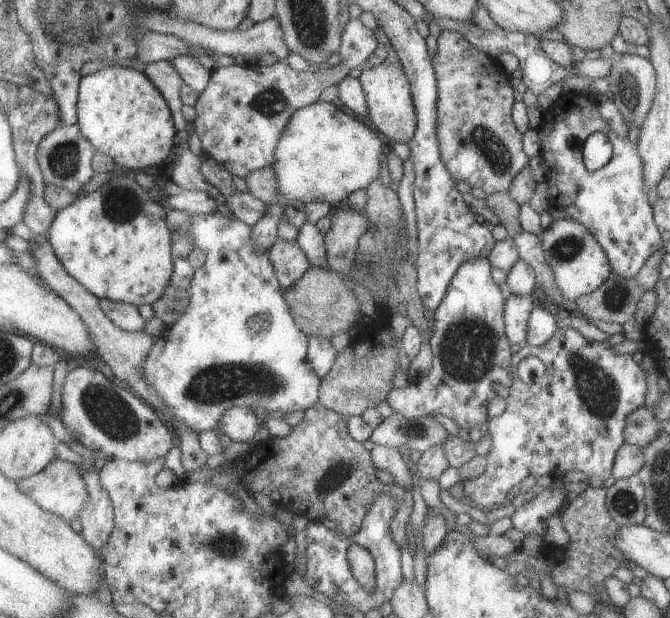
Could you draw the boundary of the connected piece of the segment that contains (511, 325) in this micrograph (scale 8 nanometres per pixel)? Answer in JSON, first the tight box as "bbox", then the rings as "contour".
{"bbox":[505,294,532,345],"contour":[[[508,294],[505,312],[507,338],[511,344],[527,345],[529,340],[529,320],[531,319],[532,296]]]}

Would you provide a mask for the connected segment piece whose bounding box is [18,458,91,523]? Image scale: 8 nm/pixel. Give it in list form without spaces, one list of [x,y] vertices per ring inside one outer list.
[[[56,458],[47,466],[46,470],[25,478],[18,484],[21,491],[33,498],[42,507],[42,510],[53,512],[55,516],[61,516],[63,520],[67,520],[69,523],[73,522],[75,518],[80,518],[91,500],[91,494],[87,489],[87,482],[83,478],[81,466],[61,458]]]

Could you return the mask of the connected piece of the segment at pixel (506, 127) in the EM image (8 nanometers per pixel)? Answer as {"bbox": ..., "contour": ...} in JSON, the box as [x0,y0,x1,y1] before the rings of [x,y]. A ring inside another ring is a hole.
{"bbox":[434,30,529,195],"contour":[[[444,30],[438,38],[438,53],[434,57],[436,76],[439,82],[439,142],[441,142],[441,152],[443,152],[443,162],[453,174],[455,180],[468,183],[472,188],[479,188],[486,195],[497,194],[497,192],[509,192],[513,180],[529,165],[529,156],[523,148],[523,133],[519,132],[513,119],[515,102],[514,76],[505,73],[500,69],[497,60],[479,50],[467,40],[463,34],[452,30]]]}

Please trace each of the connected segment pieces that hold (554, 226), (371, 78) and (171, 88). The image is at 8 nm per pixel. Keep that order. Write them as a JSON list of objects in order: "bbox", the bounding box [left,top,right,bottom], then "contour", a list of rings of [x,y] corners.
[{"bbox":[538,218,612,302],"contour":[[[569,218],[557,220],[543,229],[538,238],[545,262],[553,274],[553,282],[565,300],[575,302],[579,296],[591,294],[599,284],[612,276],[605,252],[580,223]]]},{"bbox":[358,24,418,144],"contour":[[[379,24],[375,28],[377,40],[380,46],[389,50],[389,56],[384,64],[375,68],[362,70],[358,80],[362,83],[363,89],[369,102],[369,117],[376,129],[388,141],[388,143],[408,144],[414,139],[418,130],[418,113],[415,107],[414,93],[410,78],[407,77],[402,61],[397,55],[395,46],[391,43],[391,38]]]},{"bbox":[144,60,187,132],"contour":[[[161,60],[149,63],[145,66],[144,71],[151,78],[151,81],[154,82],[155,86],[161,90],[167,102],[169,102],[178,131],[185,132],[187,120],[185,120],[183,110],[181,110],[183,103],[180,94],[181,88],[185,83],[181,78],[181,74],[177,72],[177,68],[169,60]]]}]

